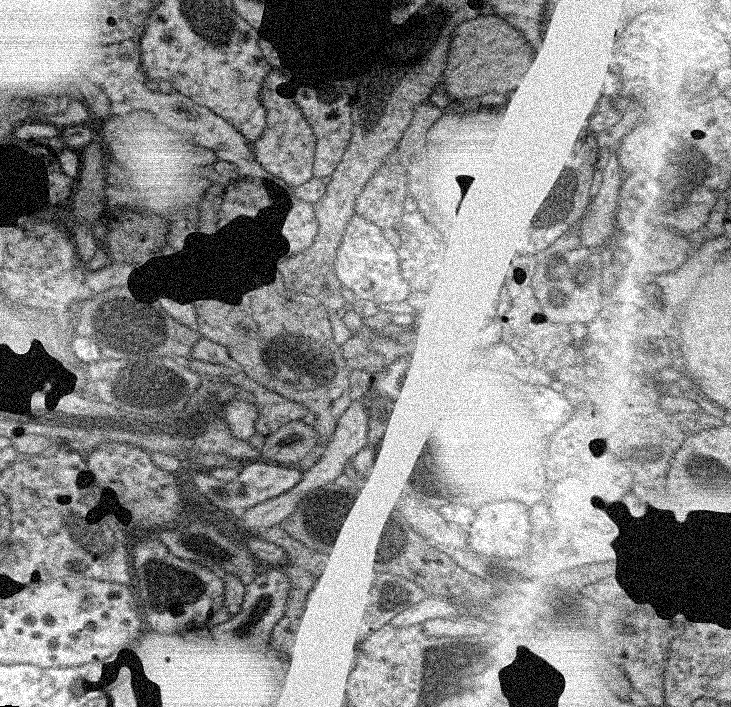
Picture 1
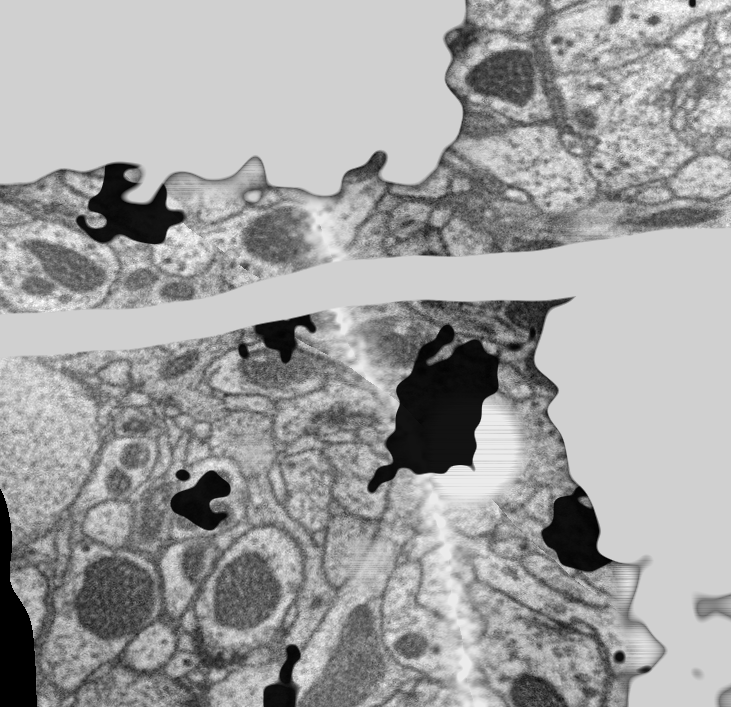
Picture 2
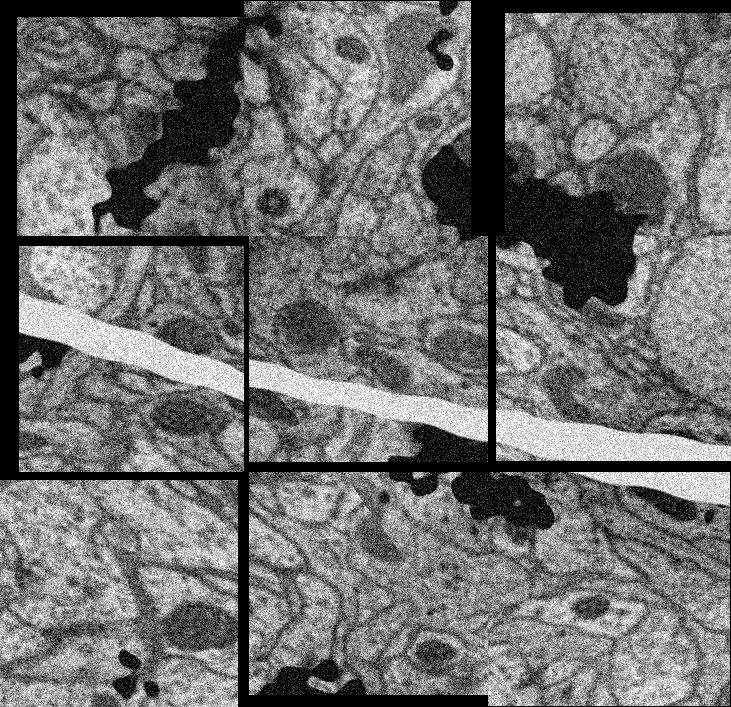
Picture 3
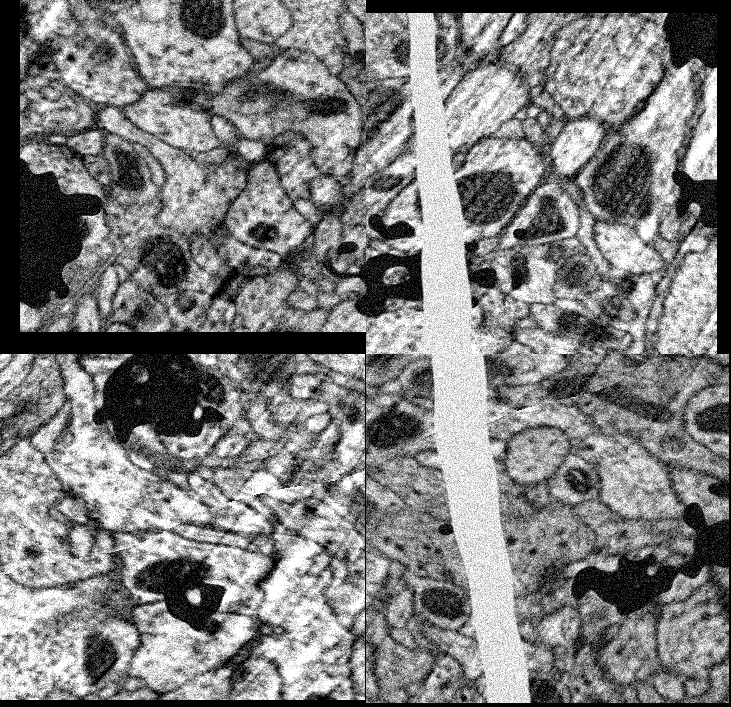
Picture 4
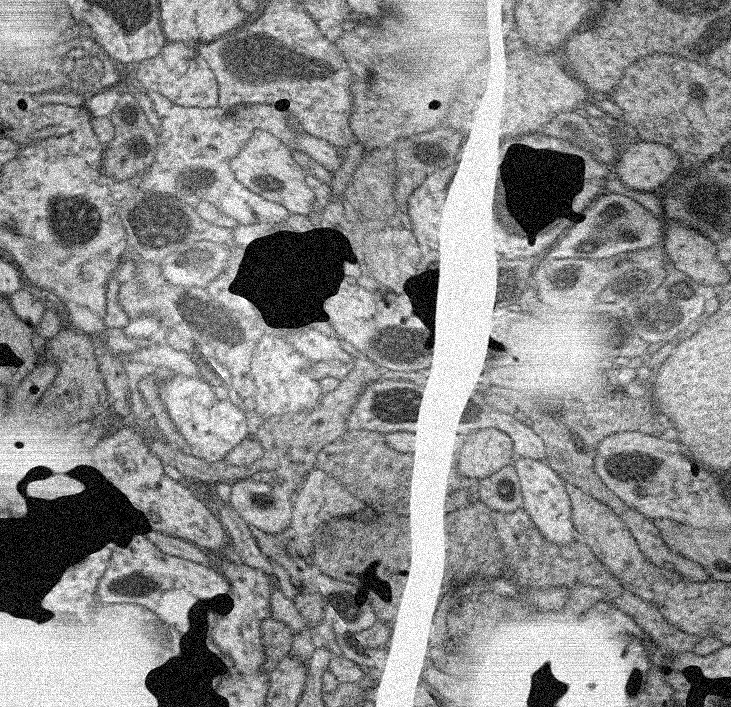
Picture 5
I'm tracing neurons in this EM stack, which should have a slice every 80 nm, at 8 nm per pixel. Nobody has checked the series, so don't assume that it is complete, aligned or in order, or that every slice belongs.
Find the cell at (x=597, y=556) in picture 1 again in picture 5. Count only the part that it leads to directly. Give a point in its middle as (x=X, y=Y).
(x=545, y=496)

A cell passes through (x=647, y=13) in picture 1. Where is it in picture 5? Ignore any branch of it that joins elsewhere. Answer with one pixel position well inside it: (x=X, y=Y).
(x=687, y=107)

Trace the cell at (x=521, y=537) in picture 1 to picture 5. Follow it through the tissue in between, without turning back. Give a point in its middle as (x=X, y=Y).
(x=487, y=449)

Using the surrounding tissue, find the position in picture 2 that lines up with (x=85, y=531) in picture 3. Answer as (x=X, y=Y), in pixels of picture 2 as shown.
(x=606, y=140)

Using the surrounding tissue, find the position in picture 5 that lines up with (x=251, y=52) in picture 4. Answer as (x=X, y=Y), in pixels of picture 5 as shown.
(x=252, y=8)

